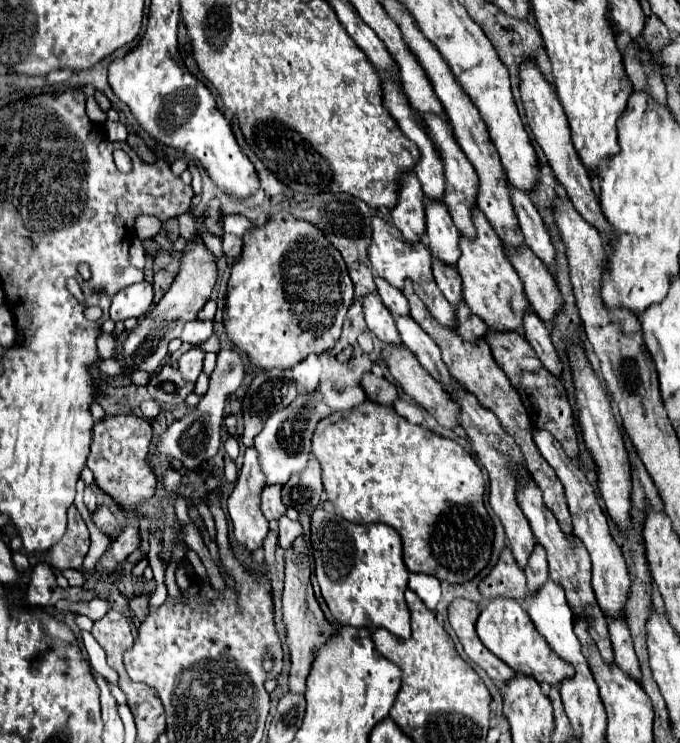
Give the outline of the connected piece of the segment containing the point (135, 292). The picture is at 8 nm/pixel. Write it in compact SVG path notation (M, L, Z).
M147 281L121 289L111 303L111 319L125 321L127 317L141 317L153 303L153 285Z

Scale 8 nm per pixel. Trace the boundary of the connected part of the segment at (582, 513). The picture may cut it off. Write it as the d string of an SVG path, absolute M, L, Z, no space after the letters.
M535 431L535 443L541 451L541 455L547 459L547 463L555 469L559 481L565 487L565 495L567 495L567 503L569 503L569 511L573 517L573 535L585 545L585 549L591 555L591 565L593 565L593 591L597 597L597 603L601 607L601 611L605 613L607 619L625 619L625 603L629 597L629 589L631 589L631 579L627 573L627 565L621 553L621 547L613 541L611 533L609 533L609 525L607 525L607 517L601 511L595 491L591 487L591 483L587 481L587 477L583 475L583 471L569 461L569 457L565 457L565 451L561 449L561 445L557 445L555 437L547 431Z

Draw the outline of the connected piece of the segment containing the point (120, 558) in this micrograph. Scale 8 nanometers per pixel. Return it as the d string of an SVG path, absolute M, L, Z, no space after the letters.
M109 415L103 421L97 421L93 427L93 443L91 453L87 457L87 467L93 471L95 485L107 493L121 511L125 511L125 525L111 549L101 557L101 565L107 571L115 571L119 563L123 563L135 549L139 549L141 533L137 523L137 507L155 495L157 475L151 469L151 425L143 417L135 415Z

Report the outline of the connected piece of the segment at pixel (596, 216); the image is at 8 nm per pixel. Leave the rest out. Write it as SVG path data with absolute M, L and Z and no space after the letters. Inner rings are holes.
M525 63L521 67L521 99L523 99L523 107L525 107L525 115L527 115L527 123L537 139L537 143L541 145L555 177L559 179L559 183L565 187L573 207L581 213L581 217L593 225L595 229L599 229L601 233L605 233L609 239L613 237L613 229L609 225L609 221L605 221L605 215L601 211L601 205L593 193L591 187L591 177L589 171L585 169L585 165L581 163L581 159L577 157L577 151L573 147L571 141L571 133L569 133L569 123L565 117L565 111L561 109L559 97L555 93L555 89L543 79L543 73L539 71L539 67L535 63Z

